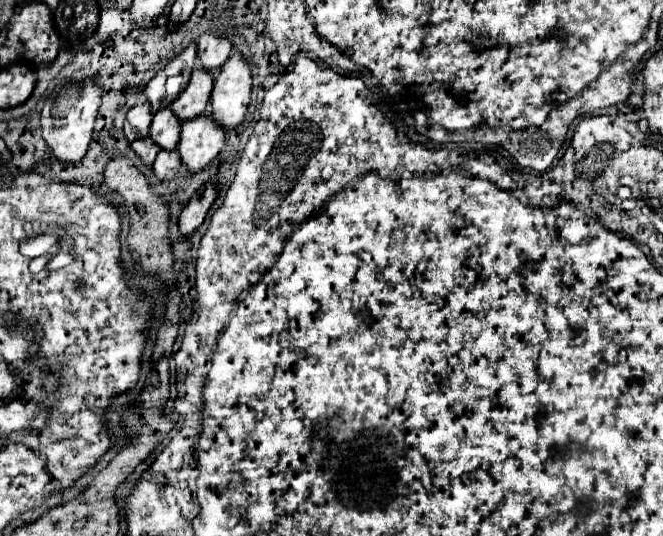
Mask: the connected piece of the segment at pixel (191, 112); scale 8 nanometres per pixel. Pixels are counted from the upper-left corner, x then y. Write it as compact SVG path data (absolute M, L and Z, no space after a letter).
M197 67L193 71L191 81L185 87L185 91L181 91L181 95L173 101L171 111L175 113L175 117L181 123L197 119L199 115L205 113L211 91L213 91L213 75L209 75L209 71L201 71L201 67Z

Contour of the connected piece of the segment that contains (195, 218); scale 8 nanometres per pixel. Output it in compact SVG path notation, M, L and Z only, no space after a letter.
M207 185L197 195L193 195L193 199L187 203L187 207L183 209L183 213L179 217L179 223L177 223L179 225L179 233L183 237L193 235L201 227L201 223L203 223L207 211L209 211L211 203L215 201L215 197L217 197L215 185Z

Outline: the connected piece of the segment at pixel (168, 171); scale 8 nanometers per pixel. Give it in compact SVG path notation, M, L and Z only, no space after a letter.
M159 151L155 163L153 163L153 173L155 177L159 177L161 181L169 181L177 175L181 167L181 161L177 159L175 151Z

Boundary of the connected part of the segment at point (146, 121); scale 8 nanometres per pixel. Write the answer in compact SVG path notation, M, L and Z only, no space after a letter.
M143 101L141 105L131 107L131 111L127 113L127 119L125 119L125 127L123 127L125 139L129 143L133 143L137 139L149 137L151 119L153 119L153 115L149 115L149 103L147 101Z

